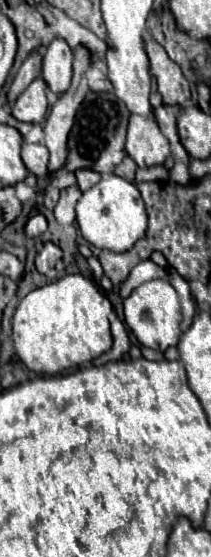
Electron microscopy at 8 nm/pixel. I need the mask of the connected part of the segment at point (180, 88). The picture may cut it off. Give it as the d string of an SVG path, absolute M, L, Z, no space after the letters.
M156 41L146 43L146 53L150 61L150 71L156 77L158 91L162 95L164 105L186 105L192 97L188 79L182 75L180 67L166 55L164 47Z

